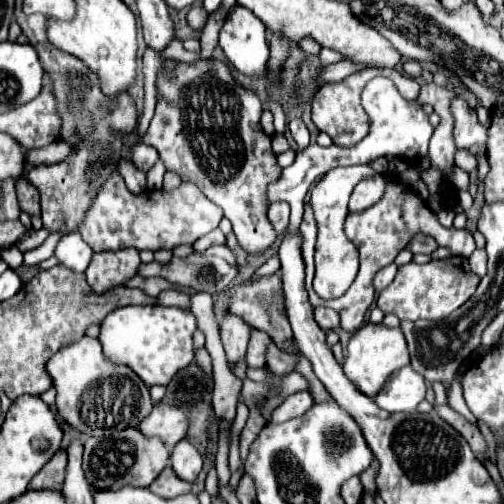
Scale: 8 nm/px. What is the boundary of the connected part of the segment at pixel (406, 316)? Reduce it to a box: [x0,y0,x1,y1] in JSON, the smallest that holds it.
[376,257,480,321]

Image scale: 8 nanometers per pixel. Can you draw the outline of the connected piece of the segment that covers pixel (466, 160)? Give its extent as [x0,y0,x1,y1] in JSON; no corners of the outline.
[454,149,476,173]

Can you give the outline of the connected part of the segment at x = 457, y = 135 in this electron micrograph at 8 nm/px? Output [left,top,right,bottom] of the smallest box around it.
[452,97,488,147]

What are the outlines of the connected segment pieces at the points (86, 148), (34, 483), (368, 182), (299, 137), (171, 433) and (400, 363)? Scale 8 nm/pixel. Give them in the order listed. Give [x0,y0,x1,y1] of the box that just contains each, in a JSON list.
[[16,15,136,233],[30,451,66,491],[350,173,388,211],[288,119,310,149],[140,403,188,449],[342,323,410,397]]

